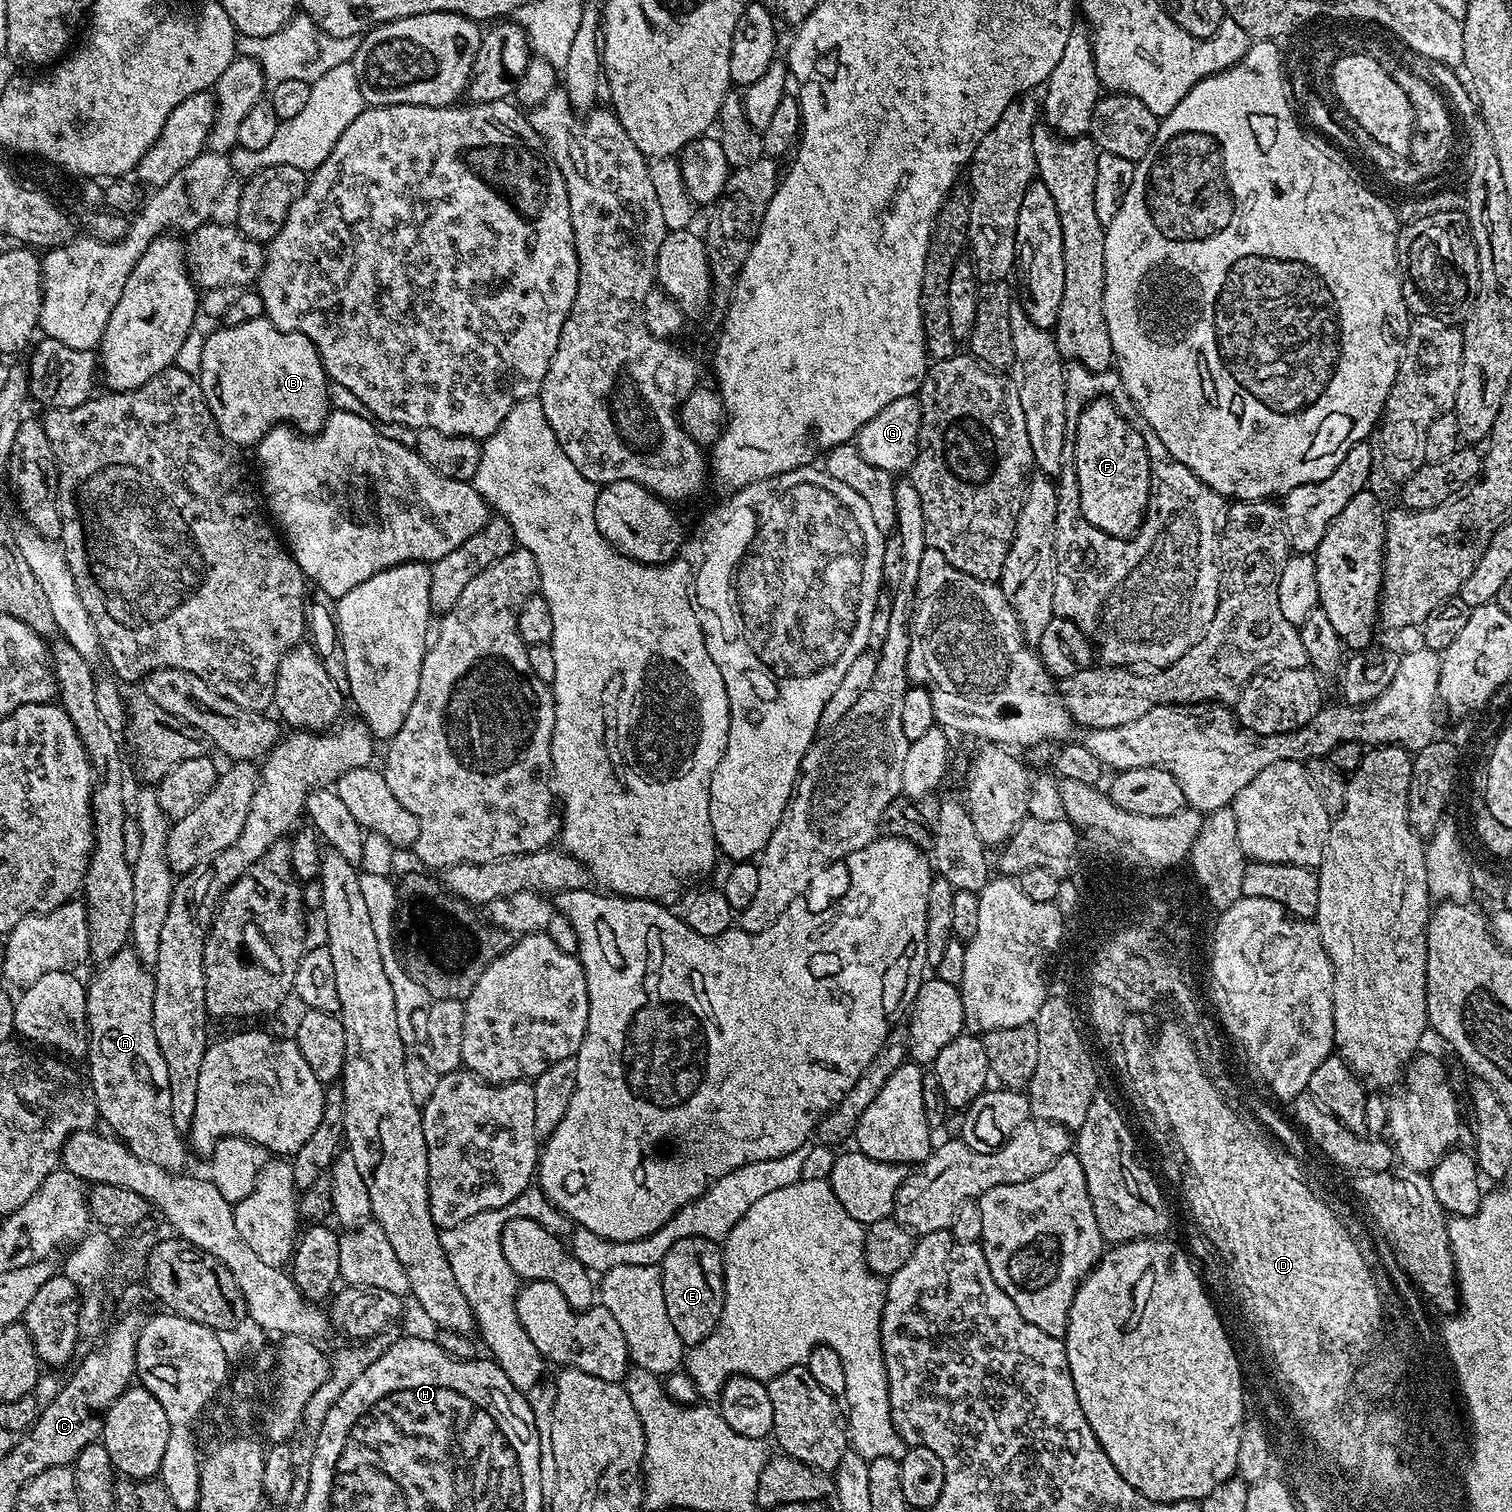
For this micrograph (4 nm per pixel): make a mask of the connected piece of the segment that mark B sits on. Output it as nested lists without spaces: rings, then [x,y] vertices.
[[[266,318],[242,322],[242,326],[217,328],[217,332],[209,331],[204,337],[198,379],[210,414],[218,430],[222,430],[224,439],[237,446],[255,446],[271,428],[280,425],[294,426],[301,434],[315,434],[324,429],[324,423],[330,415],[330,381],[324,373],[314,342],[310,342],[306,334],[283,332]]]

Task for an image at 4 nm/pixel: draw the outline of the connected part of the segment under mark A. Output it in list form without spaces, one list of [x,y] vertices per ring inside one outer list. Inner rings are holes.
[[[125,950],[114,958],[103,961],[100,968],[86,984],[86,1018],[88,1019],[88,1051],[86,1075],[92,1085],[99,1119],[109,1124],[111,1135],[146,1162],[162,1166],[162,1170],[179,1173],[184,1164],[186,1140],[174,1126],[170,1114],[170,1074],[166,1074],[166,1058],[158,1050],[158,1038],[154,1038],[154,986],[153,973],[136,957],[135,952]]]

